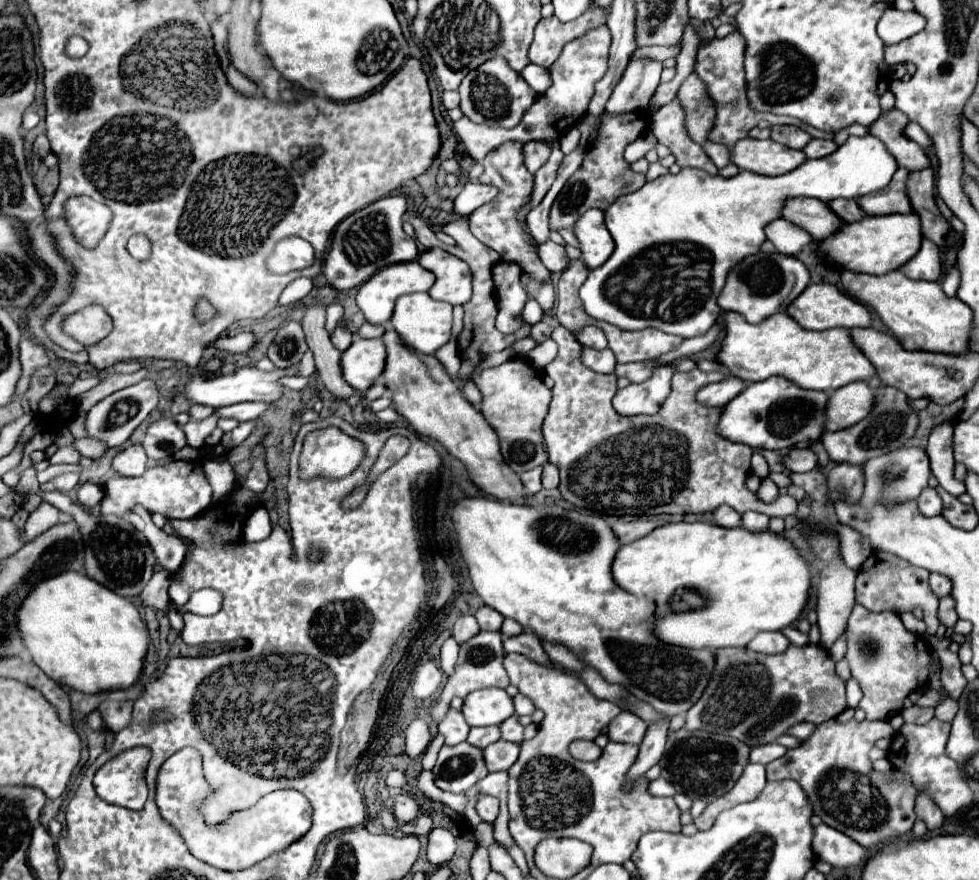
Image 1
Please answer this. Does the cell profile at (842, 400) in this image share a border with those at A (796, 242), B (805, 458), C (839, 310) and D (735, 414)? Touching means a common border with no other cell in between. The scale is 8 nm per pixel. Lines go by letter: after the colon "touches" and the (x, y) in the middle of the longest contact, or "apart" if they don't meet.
A: apart
B: apart
C: apart
D: touches (825, 412)

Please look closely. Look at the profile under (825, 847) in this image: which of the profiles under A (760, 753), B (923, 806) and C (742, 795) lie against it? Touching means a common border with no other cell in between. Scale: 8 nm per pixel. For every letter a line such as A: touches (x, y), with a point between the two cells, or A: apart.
A: apart
B: apart
C: apart

